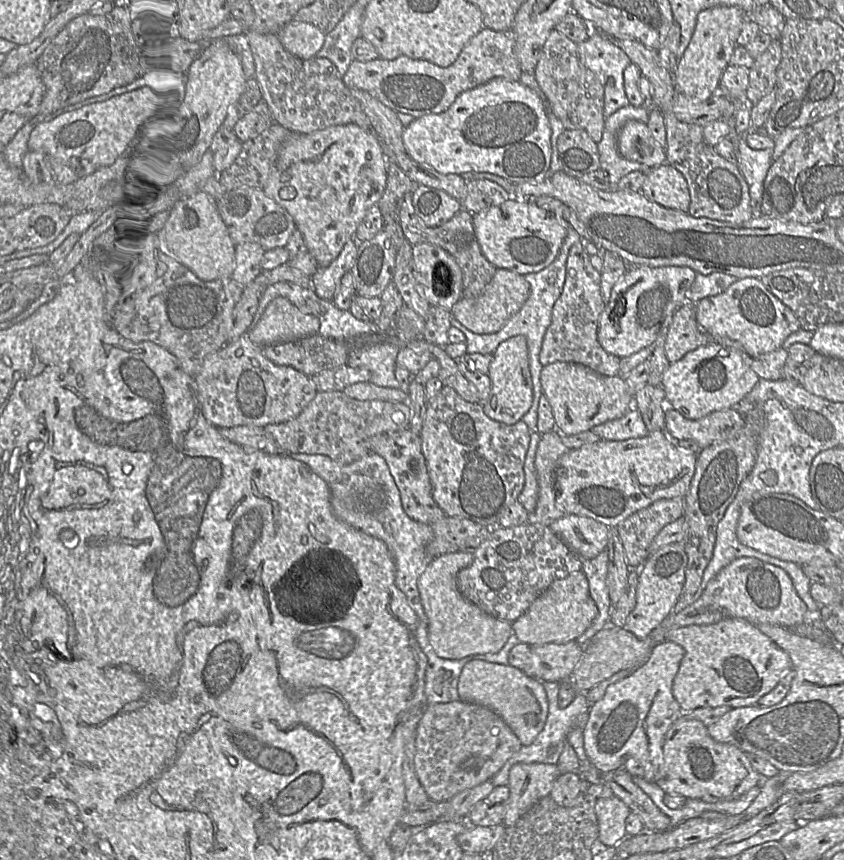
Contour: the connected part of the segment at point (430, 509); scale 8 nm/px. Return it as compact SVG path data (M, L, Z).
M410 427L373 436L369 439L369 449L386 460L400 491L402 507L410 518L431 525L445 515L432 495L432 484L421 450L420 437Z

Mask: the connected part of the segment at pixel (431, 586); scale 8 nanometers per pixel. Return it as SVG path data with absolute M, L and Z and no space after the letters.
M459 550L436 557L418 580L421 602L428 619L428 640L436 655L443 659L462 659L473 654L498 652L513 633L510 622L485 613L459 592L457 575L473 562L473 555Z

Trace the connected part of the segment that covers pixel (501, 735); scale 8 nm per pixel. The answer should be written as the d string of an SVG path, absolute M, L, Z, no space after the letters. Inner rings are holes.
M461 700L429 704L415 736L415 773L427 796L443 802L491 778L522 748L519 738L491 709Z

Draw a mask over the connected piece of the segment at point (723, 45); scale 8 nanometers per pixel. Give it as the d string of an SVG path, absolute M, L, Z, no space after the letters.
M728 6L708 8L698 14L690 43L677 62L674 85L678 92L700 101L717 92L722 73L730 65L730 58L747 18L740 8Z

